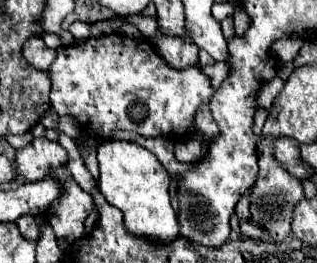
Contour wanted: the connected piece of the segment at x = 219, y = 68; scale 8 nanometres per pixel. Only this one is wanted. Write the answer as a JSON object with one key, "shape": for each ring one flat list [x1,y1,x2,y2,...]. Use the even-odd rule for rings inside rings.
{"shape":[[215,63,211,67,201,67,201,71,205,71,211,77,213,87,219,87,231,75,231,65,229,63]]}

